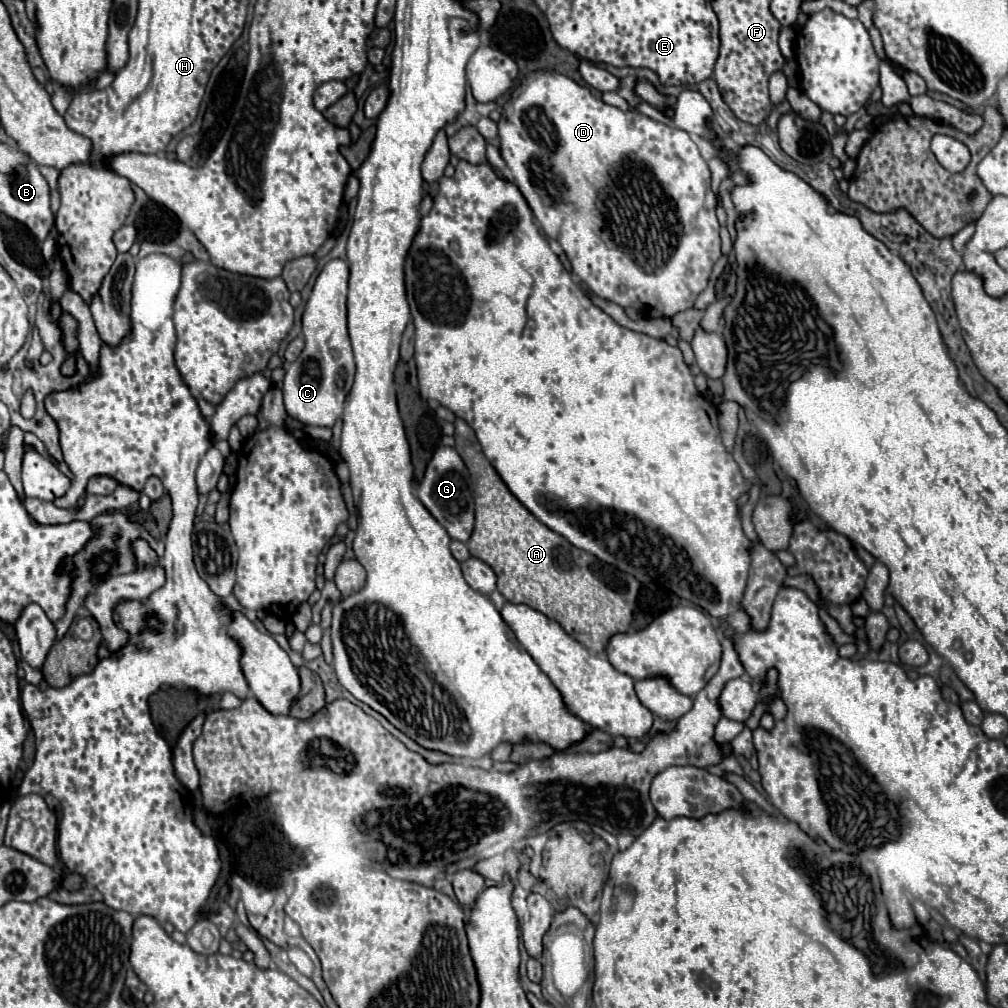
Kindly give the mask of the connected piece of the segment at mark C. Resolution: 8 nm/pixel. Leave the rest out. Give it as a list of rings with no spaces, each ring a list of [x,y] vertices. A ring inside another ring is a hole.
[[[332,259],[324,265],[302,315],[302,333],[306,347],[300,357],[288,365],[282,393],[286,413],[304,425],[332,427],[342,415],[344,399],[354,381],[354,355],[346,329],[346,291],[348,291],[348,263]]]

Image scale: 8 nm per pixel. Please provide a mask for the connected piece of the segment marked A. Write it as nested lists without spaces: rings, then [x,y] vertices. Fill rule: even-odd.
[[[464,425],[456,431],[456,449],[470,469],[476,495],[476,525],[468,541],[472,557],[488,563],[498,575],[498,591],[510,603],[526,603],[532,609],[560,623],[560,627],[588,647],[592,653],[604,653],[608,639],[614,633],[626,633],[632,623],[634,603],[640,583],[596,559],[590,553],[576,549],[556,531],[540,523],[504,485],[496,469],[484,457],[472,431]]]

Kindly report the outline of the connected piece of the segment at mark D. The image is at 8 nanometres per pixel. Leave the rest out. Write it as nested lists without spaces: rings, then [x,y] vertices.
[[[532,71],[528,73],[518,89],[512,95],[512,109],[498,121],[500,131],[500,153],[506,165],[512,171],[512,179],[522,191],[524,199],[532,207],[538,225],[546,233],[548,239],[554,239],[564,249],[574,273],[580,275],[582,281],[588,283],[594,295],[612,301],[620,307],[636,307],[648,309],[656,307],[664,317],[674,317],[680,311],[692,309],[696,297],[706,289],[710,271],[714,263],[720,259],[720,225],[716,219],[716,197],[710,189],[710,169],[706,161],[700,157],[698,147],[682,129],[672,129],[664,123],[656,123],[638,111],[620,111],[612,105],[606,105],[602,99],[592,97],[588,87],[574,83],[570,77],[560,75],[556,71]]]

